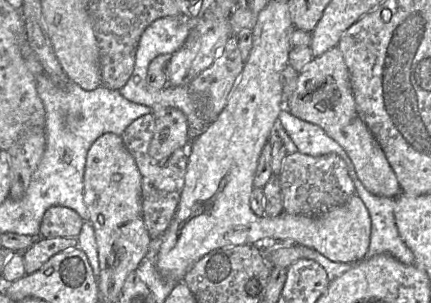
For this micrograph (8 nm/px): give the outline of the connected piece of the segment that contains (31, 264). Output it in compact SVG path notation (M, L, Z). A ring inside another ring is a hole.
M42 238L22 253L27 275L40 268L55 254L78 246L76 238Z

